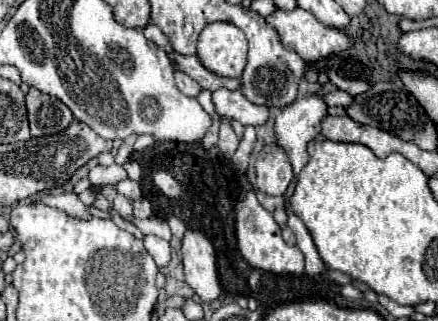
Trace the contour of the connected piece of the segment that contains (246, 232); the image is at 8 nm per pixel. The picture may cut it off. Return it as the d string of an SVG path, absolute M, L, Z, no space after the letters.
M247 191L241 195L239 203L235 205L237 213L237 247L243 255L243 259L253 267L261 271L281 273L281 275L301 275L305 271L305 259L299 247L285 245L281 237L281 227L273 219L273 213L259 205L253 191Z

